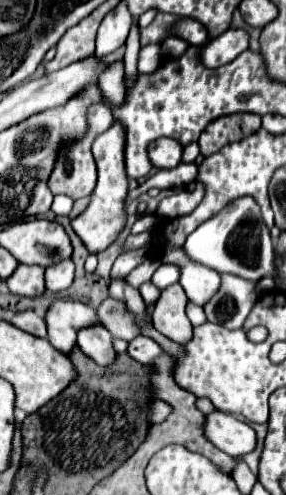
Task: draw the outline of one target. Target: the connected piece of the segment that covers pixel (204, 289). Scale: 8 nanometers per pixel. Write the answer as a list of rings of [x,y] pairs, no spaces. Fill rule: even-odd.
[[[167,247],[159,259],[161,263],[179,267],[179,285],[183,285],[185,295],[195,305],[201,307],[201,303],[207,303],[207,299],[219,289],[219,273],[191,261],[183,247]]]

